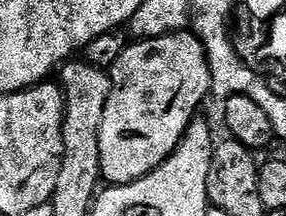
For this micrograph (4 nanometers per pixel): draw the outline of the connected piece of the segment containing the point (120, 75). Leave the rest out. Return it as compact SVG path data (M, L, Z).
M192 29L174 30L168 34L161 34L157 38L143 38L140 40L130 41L129 47L115 60L115 64L108 75L111 79L111 92L107 96L107 108L103 108L103 124L99 128L99 164L101 165L101 177L109 186L126 186L132 182L139 181L143 176L147 176L155 168L159 168L167 161L170 156L177 151L177 145L180 144L181 138L185 135L185 130L190 122L198 117L197 109L205 102L205 97L210 97L213 85L211 84L211 72L207 64L205 49L197 35Z

